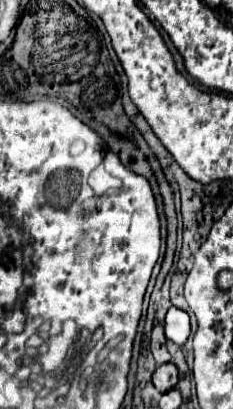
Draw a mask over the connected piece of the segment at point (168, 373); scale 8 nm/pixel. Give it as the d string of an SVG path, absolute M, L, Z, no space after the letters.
M173 362L161 364L153 374L153 384L159 392L165 392L165 390L177 386L177 366Z

